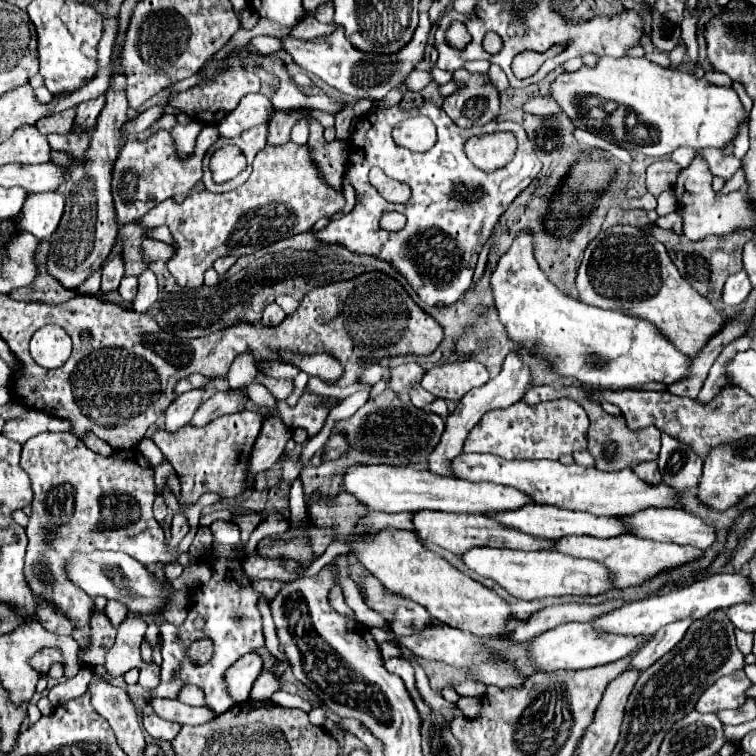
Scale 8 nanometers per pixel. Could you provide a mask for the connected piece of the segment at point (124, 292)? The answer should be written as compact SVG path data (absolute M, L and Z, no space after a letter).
M125 276L121 280L121 286L117 290L121 294L121 298L125 298L125 302L131 302L137 294L137 278L135 276Z

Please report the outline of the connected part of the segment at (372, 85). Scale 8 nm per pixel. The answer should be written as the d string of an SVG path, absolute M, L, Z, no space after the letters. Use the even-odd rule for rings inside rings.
M421 12L419 26L413 34L413 40L401 52L397 52L393 56L369 56L365 52L357 52L349 44L349 40L343 36L341 28L337 32L333 32L331 36L313 38L313 40L297 40L293 36L285 36L285 38L281 38L281 44L283 44L283 50L293 58L295 64L299 64L303 70L319 76L321 80L325 80L329 86L337 88L339 92L343 92L355 100L373 98L375 102L379 102L387 96L387 92L391 88L395 88L399 82L405 82L405 78L411 74L411 70L415 70L415 66L423 60L421 52L425 52L429 30L431 30L429 14Z

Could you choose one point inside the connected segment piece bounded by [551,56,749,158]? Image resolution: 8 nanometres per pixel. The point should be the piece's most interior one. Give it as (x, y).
(678, 109)

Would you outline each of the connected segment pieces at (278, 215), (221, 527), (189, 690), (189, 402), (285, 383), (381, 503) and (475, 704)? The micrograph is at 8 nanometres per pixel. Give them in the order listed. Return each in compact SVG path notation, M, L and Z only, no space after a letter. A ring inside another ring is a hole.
M287 142L283 146L265 146L255 156L249 180L237 190L225 194L195 190L185 198L183 204L165 200L149 210L139 224L169 226L177 242L177 252L167 262L167 268L177 284L197 288L203 286L203 274L217 258L229 254L237 258L253 254L283 238L307 232L319 218L333 216L341 212L343 206L343 194L335 192L323 182L317 166L311 162L309 148Z
M227 520L213 522L211 532L213 532L215 542L219 542L219 544L237 544L239 542L239 528L233 522L227 522Z
M183 686L181 694L179 694L179 702L185 702L185 704L189 704L189 706L201 706L203 700L205 700L205 698L203 698L201 690L195 688L195 686Z
M191 390L191 392L177 396L175 402L165 410L165 430L173 434L179 428L183 428L185 424L189 424L191 416L195 414L195 410L201 404L201 396L203 396L203 390Z
M258 373L257 377L278 400L285 400L294 391L293 379L275 379L265 377L261 373Z
M351 466L343 476L347 492L357 500L365 502L371 510L379 512L421 512L421 510L441 510L441 512L463 512L463 514L485 514L485 512L507 512L509 508L523 508L531 504L517 488L505 488L501 484L489 482L467 482L459 478L435 476L427 470L415 466Z
M463 696L463 698L457 702L457 706L459 706L459 710L461 710L465 716L473 718L473 716L477 716L479 710L481 710L481 700L479 700L479 698L471 698L471 696Z

